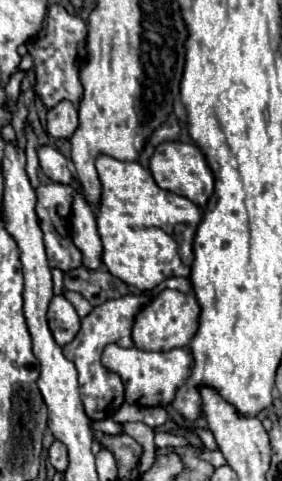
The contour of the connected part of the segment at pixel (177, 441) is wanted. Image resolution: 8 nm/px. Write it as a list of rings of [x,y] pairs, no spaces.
[[[156,432],[154,434],[154,444],[156,448],[166,448],[166,446],[192,446],[188,438],[178,436],[178,434],[170,434],[170,432]]]

